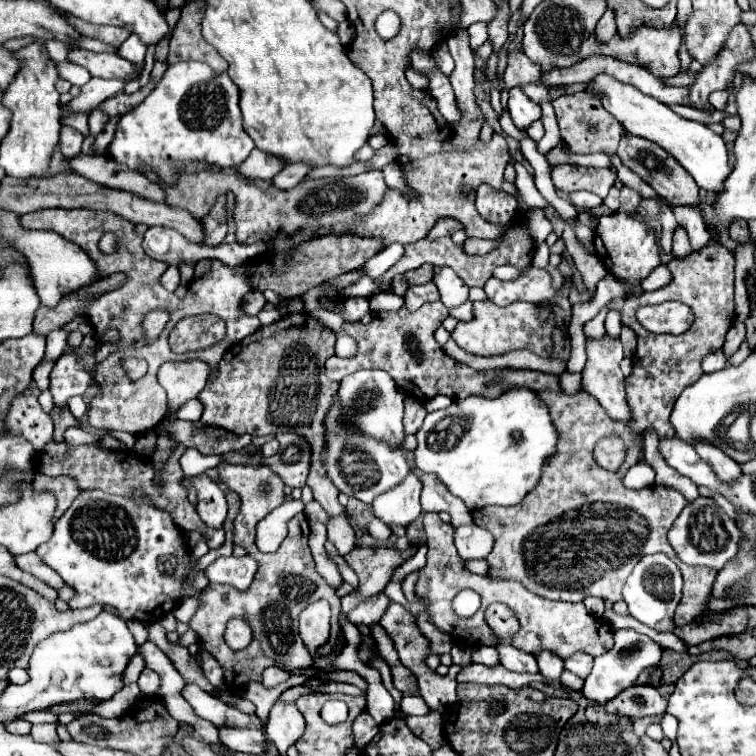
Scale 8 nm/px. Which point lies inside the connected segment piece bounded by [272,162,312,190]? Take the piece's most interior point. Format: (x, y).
(291, 175)

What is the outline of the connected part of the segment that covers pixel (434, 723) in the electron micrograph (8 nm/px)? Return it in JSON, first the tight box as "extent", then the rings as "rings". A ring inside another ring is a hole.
{"extent":[406,710,444,748],"rings":[[[432,710],[426,716],[406,718],[406,726],[412,730],[412,734],[416,734],[418,738],[422,738],[430,748],[440,748],[442,746],[444,724],[442,724],[440,712]]]}

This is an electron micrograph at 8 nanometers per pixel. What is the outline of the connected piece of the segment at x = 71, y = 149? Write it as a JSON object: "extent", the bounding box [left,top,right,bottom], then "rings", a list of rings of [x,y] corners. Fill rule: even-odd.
{"extent":[58,126,84,162],"rings":[[[62,126],[58,148],[60,148],[66,162],[74,160],[82,152],[82,142],[84,142],[84,136],[78,130],[74,130],[70,126]]]}

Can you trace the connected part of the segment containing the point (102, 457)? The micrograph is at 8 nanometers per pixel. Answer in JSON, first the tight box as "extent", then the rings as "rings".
{"extent":[34,438,224,548],"rings":[[[54,438],[34,456],[34,470],[42,472],[44,476],[70,476],[76,480],[80,490],[102,490],[106,494],[118,494],[118,496],[126,496],[132,498],[134,492],[140,492],[142,496],[146,496],[156,508],[168,510],[170,516],[174,518],[174,522],[180,528],[190,528],[190,530],[198,530],[206,540],[210,548],[220,548],[224,544],[224,530],[212,530],[210,526],[206,526],[196,508],[190,504],[188,500],[188,490],[182,484],[184,482],[184,472],[178,464],[180,456],[184,454],[184,446],[178,444],[178,448],[174,450],[174,454],[170,454],[170,458],[166,460],[160,476],[154,472],[154,464],[150,462],[148,456],[140,456],[134,450],[104,450],[98,446],[70,446],[64,440],[56,442]]]}

